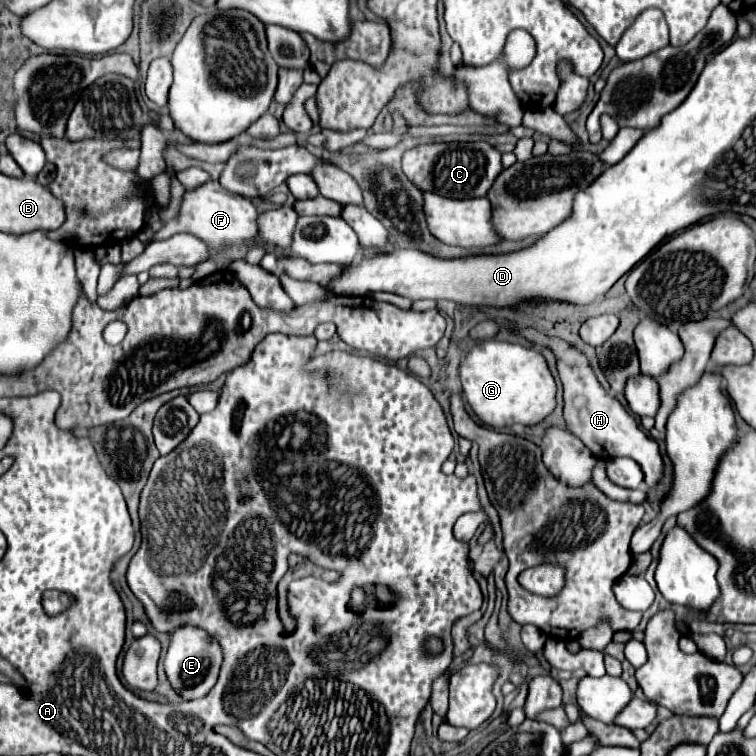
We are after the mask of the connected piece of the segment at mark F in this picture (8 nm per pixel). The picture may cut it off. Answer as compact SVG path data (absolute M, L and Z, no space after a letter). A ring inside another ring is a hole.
M208 181L208 183L204 183L196 189L190 189L182 195L178 215L170 223L166 223L158 233L155 233L152 241L168 239L176 233L196 235L198 239L204 239L210 245L210 249L214 253L212 259L218 263L218 267L226 269L230 261L244 259L244 255L248 251L246 241L250 241L258 235L256 217L258 217L258 211L252 205L252 201L226 191L218 181ZM226 243L230 245L230 249L226 249L224 253L218 253L218 247L226 245Z

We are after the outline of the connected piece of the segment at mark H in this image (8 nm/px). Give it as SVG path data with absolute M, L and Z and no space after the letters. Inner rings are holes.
M524 327L524 329L516 329L516 335L552 349L556 363L558 363L558 375L564 387L564 421L566 427L572 435L576 435L598 459L610 459L610 457L630 457L634 459L640 469L644 471L644 479L648 483L648 487L656 485L658 479L662 477L664 471L664 463L660 457L660 449L658 443L654 439L650 439L636 423L636 419L620 405L618 399L610 397L598 383L588 359L584 353L580 353L576 347L572 347L568 341L560 339L560 337L548 337L536 329Z

